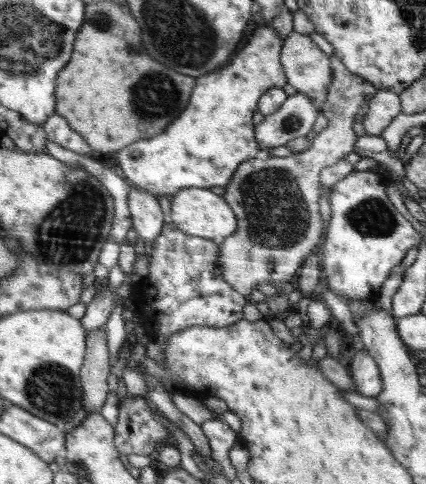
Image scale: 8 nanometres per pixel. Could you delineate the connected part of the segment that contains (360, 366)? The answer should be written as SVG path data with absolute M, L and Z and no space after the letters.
M365 348L360 349L352 357L350 365L352 381L361 396L376 397L384 388L381 368L376 359Z

